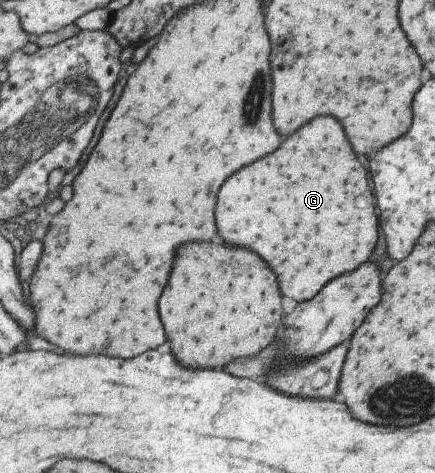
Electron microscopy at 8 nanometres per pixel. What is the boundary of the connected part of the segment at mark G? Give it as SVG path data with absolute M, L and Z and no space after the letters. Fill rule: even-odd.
M333 116L313 120L277 152L237 172L221 188L217 222L221 238L259 252L277 272L285 296L297 302L310 301L333 278L359 268L379 242L379 218L367 170Z

